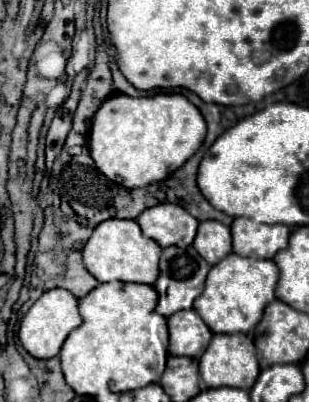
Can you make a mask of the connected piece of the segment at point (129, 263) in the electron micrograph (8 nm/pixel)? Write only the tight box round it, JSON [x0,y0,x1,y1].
[83,218,162,284]

